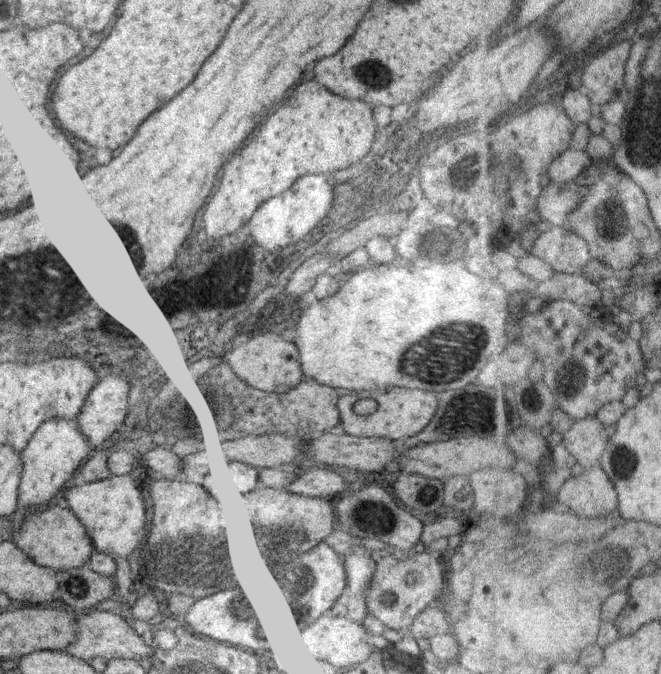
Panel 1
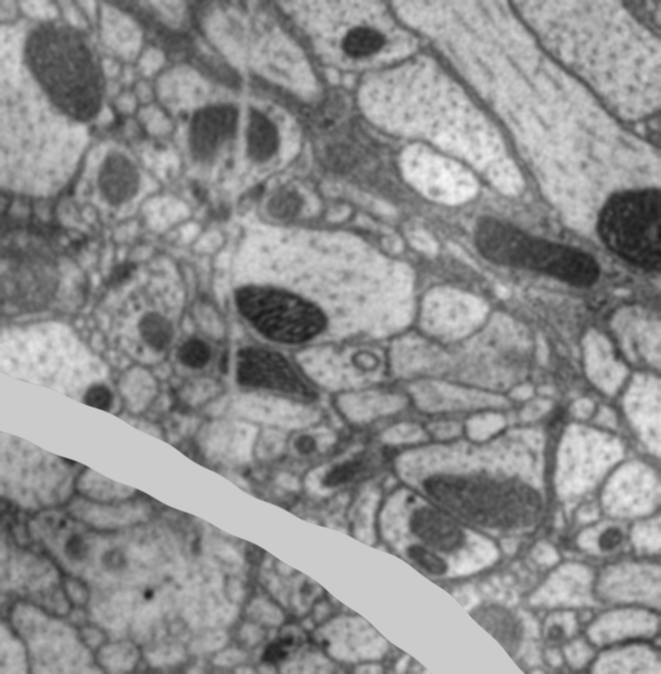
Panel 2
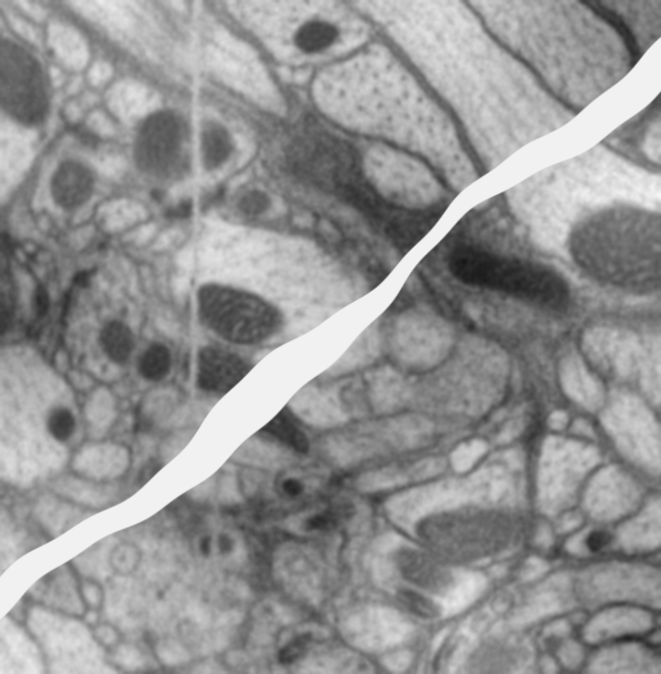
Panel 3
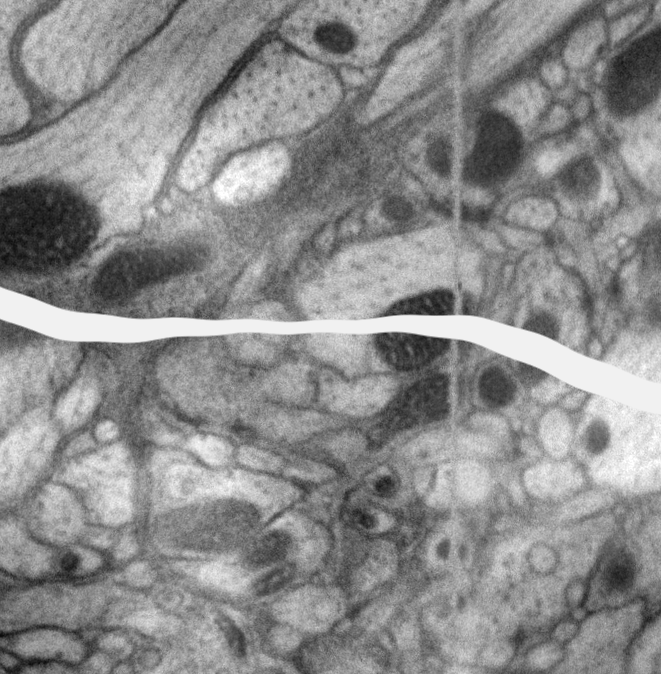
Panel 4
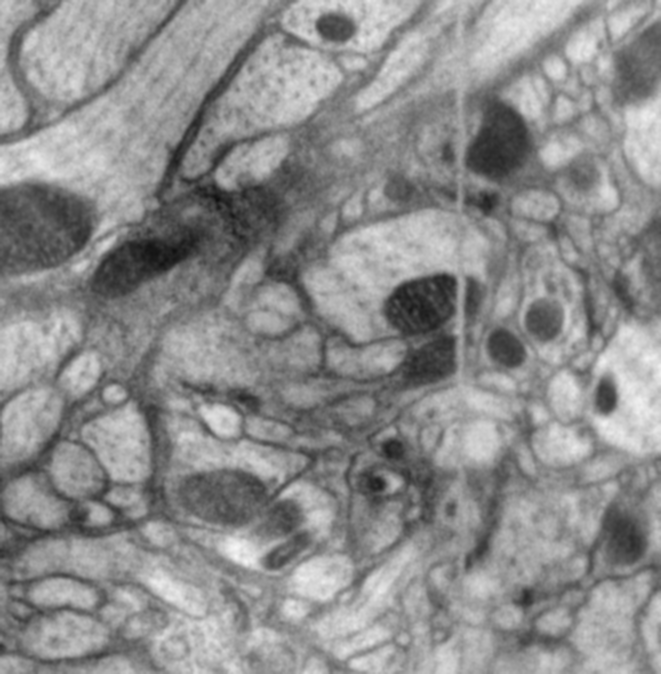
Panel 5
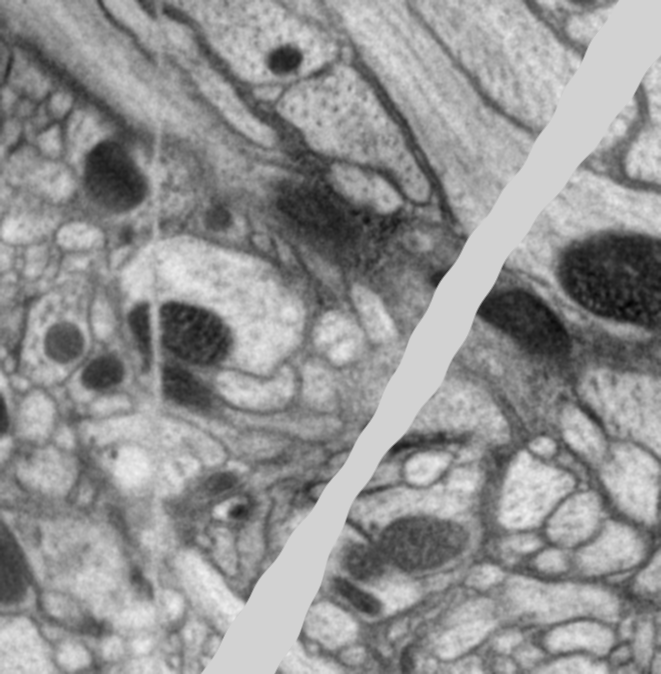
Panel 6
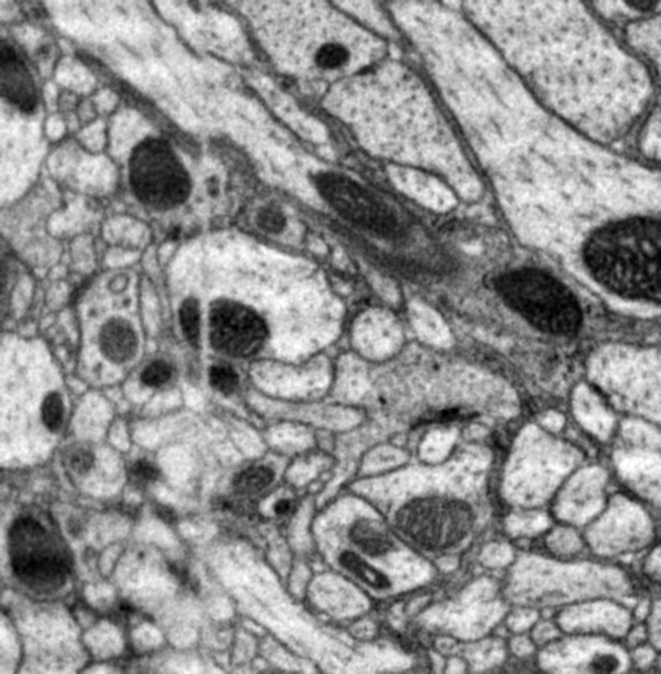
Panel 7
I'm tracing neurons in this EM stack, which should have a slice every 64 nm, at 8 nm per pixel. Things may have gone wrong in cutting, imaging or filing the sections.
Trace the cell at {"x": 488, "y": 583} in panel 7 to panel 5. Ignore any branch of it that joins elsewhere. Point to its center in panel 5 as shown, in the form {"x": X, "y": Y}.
{"x": 158, "y": 572}

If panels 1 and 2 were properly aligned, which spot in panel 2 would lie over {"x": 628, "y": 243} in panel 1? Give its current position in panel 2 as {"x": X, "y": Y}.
{"x": 102, "y": 201}

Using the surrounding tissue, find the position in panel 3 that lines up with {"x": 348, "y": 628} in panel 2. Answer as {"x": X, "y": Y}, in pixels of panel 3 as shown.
{"x": 376, "y": 620}

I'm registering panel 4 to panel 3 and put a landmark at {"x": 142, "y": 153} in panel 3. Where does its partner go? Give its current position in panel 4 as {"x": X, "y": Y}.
{"x": 510, "y": 152}

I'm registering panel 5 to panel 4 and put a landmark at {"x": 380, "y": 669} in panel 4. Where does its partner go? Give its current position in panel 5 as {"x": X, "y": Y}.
{"x": 387, "y": 631}

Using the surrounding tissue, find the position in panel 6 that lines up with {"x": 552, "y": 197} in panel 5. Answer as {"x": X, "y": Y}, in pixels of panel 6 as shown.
{"x": 65, "y": 227}

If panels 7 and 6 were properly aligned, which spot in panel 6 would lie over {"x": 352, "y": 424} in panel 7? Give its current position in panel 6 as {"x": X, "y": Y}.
{"x": 312, "y": 433}

